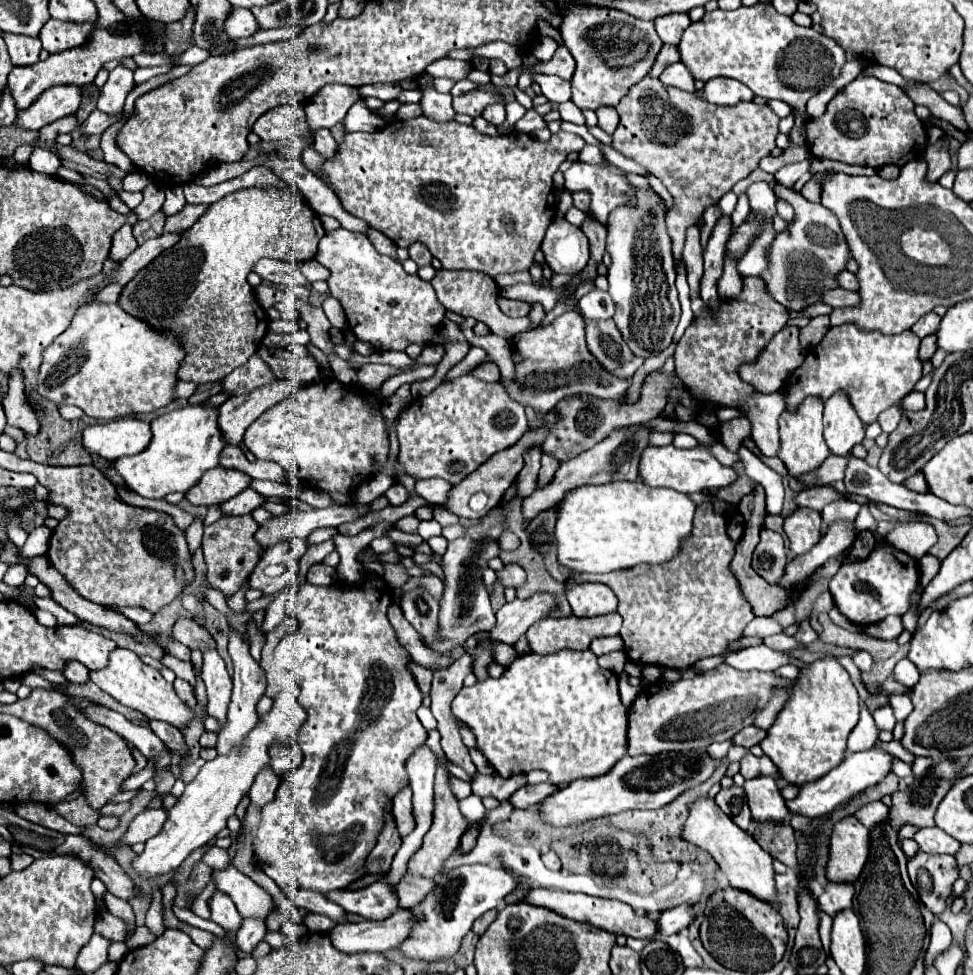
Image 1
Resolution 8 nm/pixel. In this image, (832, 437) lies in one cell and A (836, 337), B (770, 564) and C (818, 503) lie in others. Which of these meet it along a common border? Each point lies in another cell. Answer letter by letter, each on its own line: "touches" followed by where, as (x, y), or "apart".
A: touches (849, 403)
B: apart
C: apart

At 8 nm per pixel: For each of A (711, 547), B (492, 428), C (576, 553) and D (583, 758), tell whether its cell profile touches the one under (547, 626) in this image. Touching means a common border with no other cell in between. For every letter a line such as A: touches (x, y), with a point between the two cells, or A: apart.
A: touches (622, 621)
B: apart
C: apart
D: touches (560, 651)

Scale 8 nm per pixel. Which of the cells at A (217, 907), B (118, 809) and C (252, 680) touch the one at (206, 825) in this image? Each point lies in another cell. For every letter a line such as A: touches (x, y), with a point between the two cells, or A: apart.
A: apart
B: apart
C: touches (242, 739)

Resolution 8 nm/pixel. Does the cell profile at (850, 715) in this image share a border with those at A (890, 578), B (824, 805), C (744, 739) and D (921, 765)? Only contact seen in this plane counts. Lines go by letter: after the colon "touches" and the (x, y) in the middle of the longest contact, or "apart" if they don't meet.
A: apart
B: touches (822, 775)
C: touches (763, 739)
D: apart

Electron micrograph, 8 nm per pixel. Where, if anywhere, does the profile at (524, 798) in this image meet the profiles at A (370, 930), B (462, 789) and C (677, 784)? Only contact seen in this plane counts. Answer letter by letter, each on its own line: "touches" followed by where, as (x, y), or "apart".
A: apart
B: apart
C: touches (549, 795)

